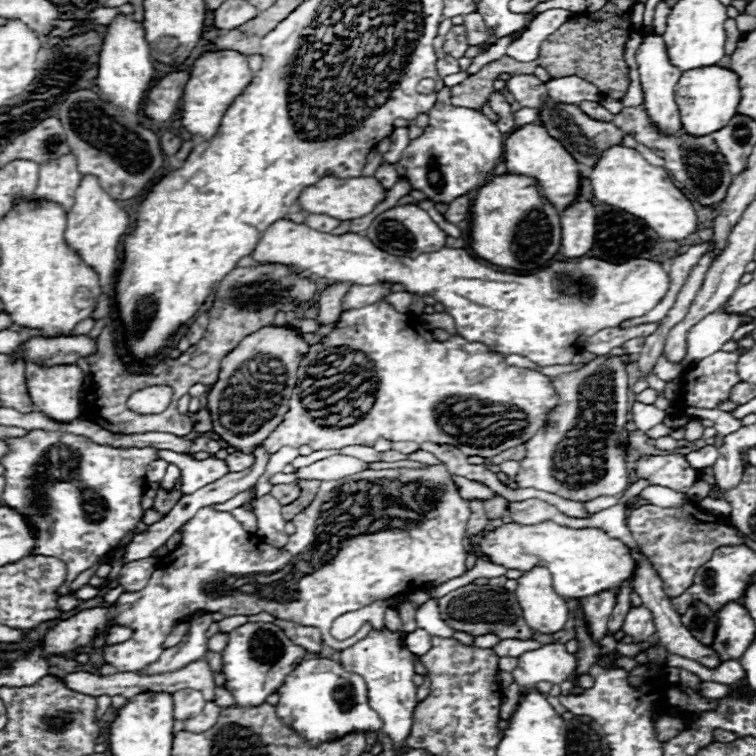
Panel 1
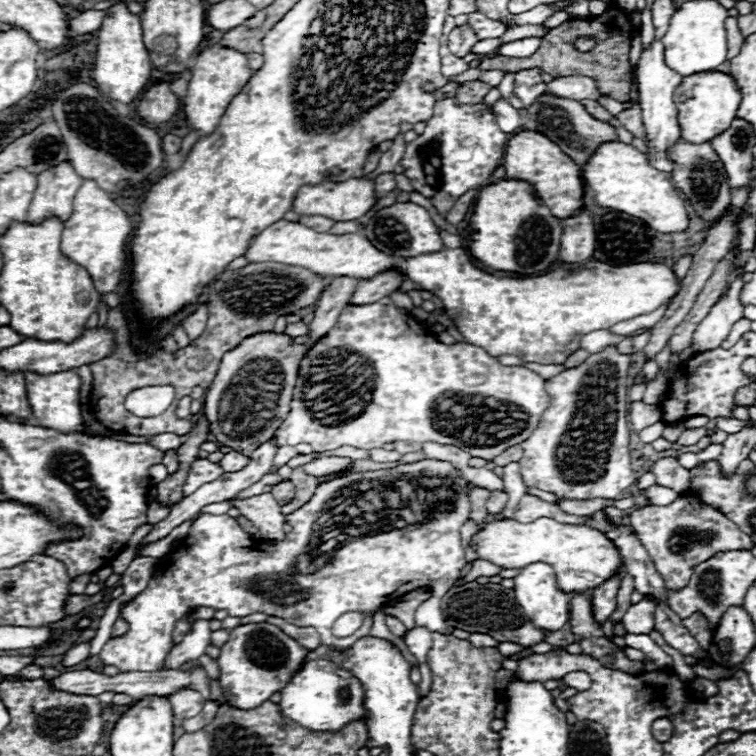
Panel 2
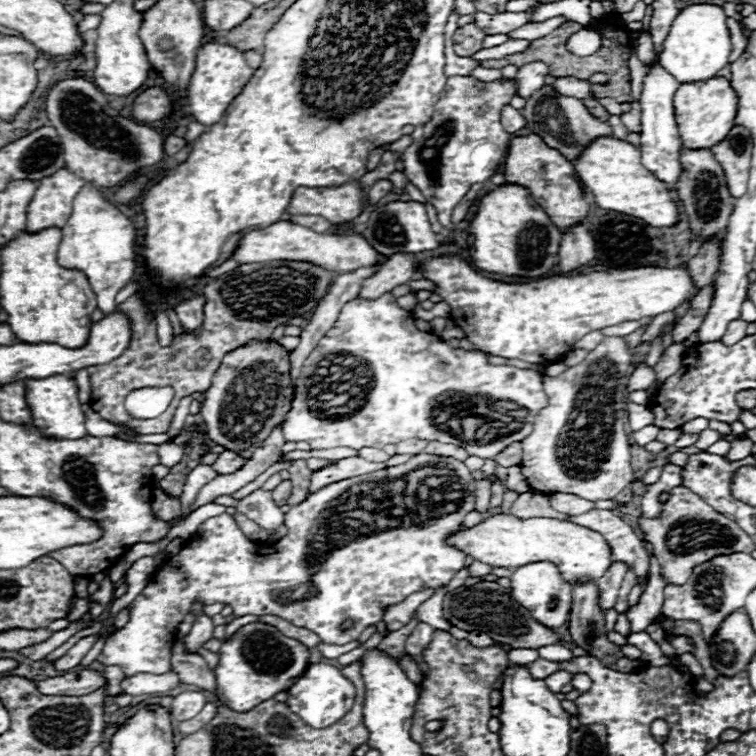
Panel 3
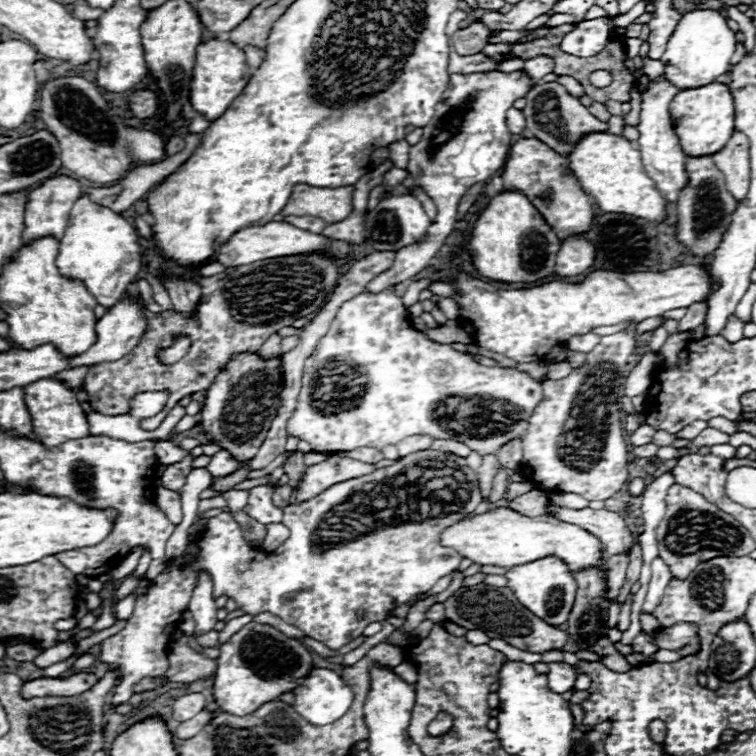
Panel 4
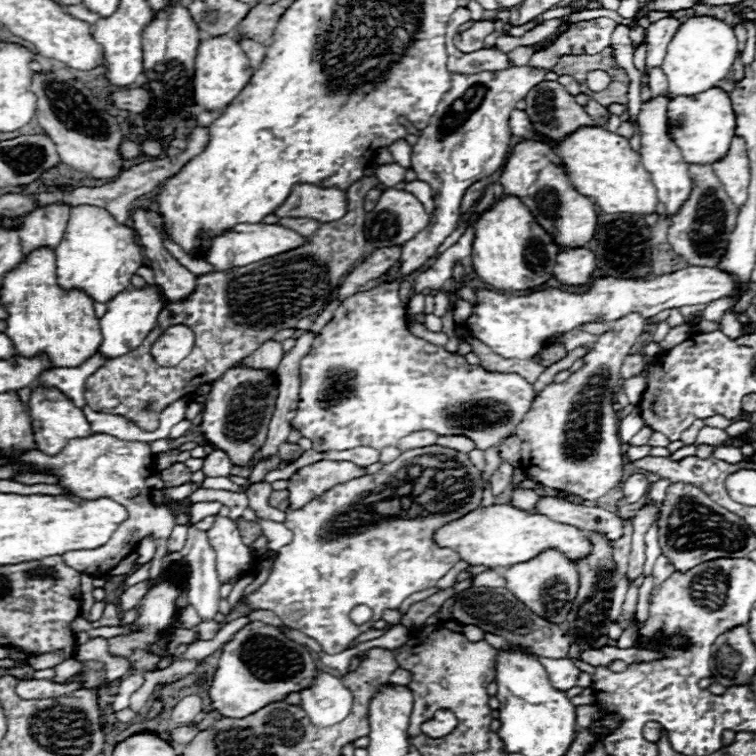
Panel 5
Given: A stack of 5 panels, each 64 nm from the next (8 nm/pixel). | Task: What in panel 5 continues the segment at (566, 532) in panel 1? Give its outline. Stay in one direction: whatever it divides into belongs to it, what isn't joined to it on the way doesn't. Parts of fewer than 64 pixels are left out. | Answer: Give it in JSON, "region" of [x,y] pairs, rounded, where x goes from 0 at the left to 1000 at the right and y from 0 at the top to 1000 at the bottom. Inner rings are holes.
{"region":[[[653,667],[646,672],[630,672],[627,677],[611,683],[611,688],[601,688],[587,693],[577,706],[574,714],[585,725],[601,725],[611,741],[624,749],[680,749],[696,741],[704,741],[714,730],[733,725],[743,730],[757,743],[775,738],[783,730],[783,717],[775,712],[775,704],[767,698],[741,693],[728,688],[717,680],[698,680],[672,667]]]}

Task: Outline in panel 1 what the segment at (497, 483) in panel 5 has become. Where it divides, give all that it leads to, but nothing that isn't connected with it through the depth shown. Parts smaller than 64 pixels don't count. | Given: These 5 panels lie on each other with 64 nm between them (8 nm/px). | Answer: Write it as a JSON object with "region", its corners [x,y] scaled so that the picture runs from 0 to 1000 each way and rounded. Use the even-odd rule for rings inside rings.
{"region":[[[656,656],[653,661],[646,661],[646,664],[640,664],[640,675],[643,675],[643,683],[646,683],[646,688],[664,685],[664,683],[667,683],[667,675],[669,675],[669,661],[667,661],[664,656]]]}

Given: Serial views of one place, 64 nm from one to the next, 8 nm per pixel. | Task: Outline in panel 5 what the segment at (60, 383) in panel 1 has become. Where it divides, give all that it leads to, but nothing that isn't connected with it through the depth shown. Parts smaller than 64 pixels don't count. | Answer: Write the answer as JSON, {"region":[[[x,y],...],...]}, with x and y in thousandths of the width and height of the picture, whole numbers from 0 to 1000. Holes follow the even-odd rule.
{"region":[[[48,508],[42,513],[42,524],[37,529],[37,540],[40,540],[40,553],[42,553],[42,569],[45,569],[48,590],[56,598],[66,601],[66,603],[77,601],[82,595],[82,590],[87,590],[87,585],[95,582],[95,579],[122,577],[119,561],[114,556],[111,545],[103,537],[98,537],[98,532],[85,519],[79,519],[71,511]]]}

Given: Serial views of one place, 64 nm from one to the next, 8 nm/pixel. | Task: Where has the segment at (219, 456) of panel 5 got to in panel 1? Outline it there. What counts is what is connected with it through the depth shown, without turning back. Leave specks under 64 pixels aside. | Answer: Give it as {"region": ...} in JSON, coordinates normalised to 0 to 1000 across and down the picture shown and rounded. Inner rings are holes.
{"region":[[[310,598],[299,606],[299,614],[304,619],[304,624],[320,624],[325,619],[331,619],[336,614],[336,603],[333,601],[323,601],[323,598]]]}

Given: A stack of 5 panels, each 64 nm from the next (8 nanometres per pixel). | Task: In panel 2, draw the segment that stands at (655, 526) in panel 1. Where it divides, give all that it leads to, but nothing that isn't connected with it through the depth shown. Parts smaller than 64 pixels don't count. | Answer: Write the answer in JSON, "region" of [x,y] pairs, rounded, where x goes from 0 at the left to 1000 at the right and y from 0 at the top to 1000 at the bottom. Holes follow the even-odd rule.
{"region":[[[915,651],[899,653],[899,659],[884,669],[852,669],[839,675],[833,680],[833,698],[860,733],[884,780],[902,780],[910,775],[918,751],[942,738],[947,730],[992,728],[997,722],[995,712],[979,704],[968,688],[939,669],[929,669]]]}

